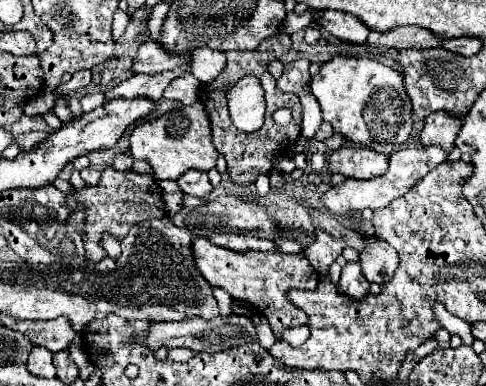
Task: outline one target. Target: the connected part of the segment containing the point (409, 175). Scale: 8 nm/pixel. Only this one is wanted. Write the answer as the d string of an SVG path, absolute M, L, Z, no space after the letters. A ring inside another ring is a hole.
M429 146L429 148L403 148L403 150L397 150L395 154L391 154L389 170L381 178L373 178L373 180L347 178L343 184L327 190L321 196L321 202L335 216L349 214L349 212L363 212L365 208L371 208L371 210L385 208L391 200L401 198L405 192L409 192L417 184L417 180L423 180L435 166L439 166L443 162L447 162L447 152L443 148L439 148L439 146Z

